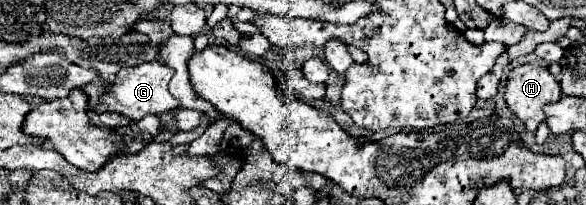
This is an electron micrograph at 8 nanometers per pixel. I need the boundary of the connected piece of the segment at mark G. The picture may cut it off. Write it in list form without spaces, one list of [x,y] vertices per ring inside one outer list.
[[[158,60],[146,62],[146,64],[136,66],[136,68],[122,68],[118,72],[118,82],[114,86],[110,86],[108,94],[104,94],[100,98],[96,112],[118,112],[134,122],[142,120],[146,114],[162,116],[166,112],[176,112],[178,100],[174,100],[174,96],[168,90],[170,78],[172,78],[172,70]]]

